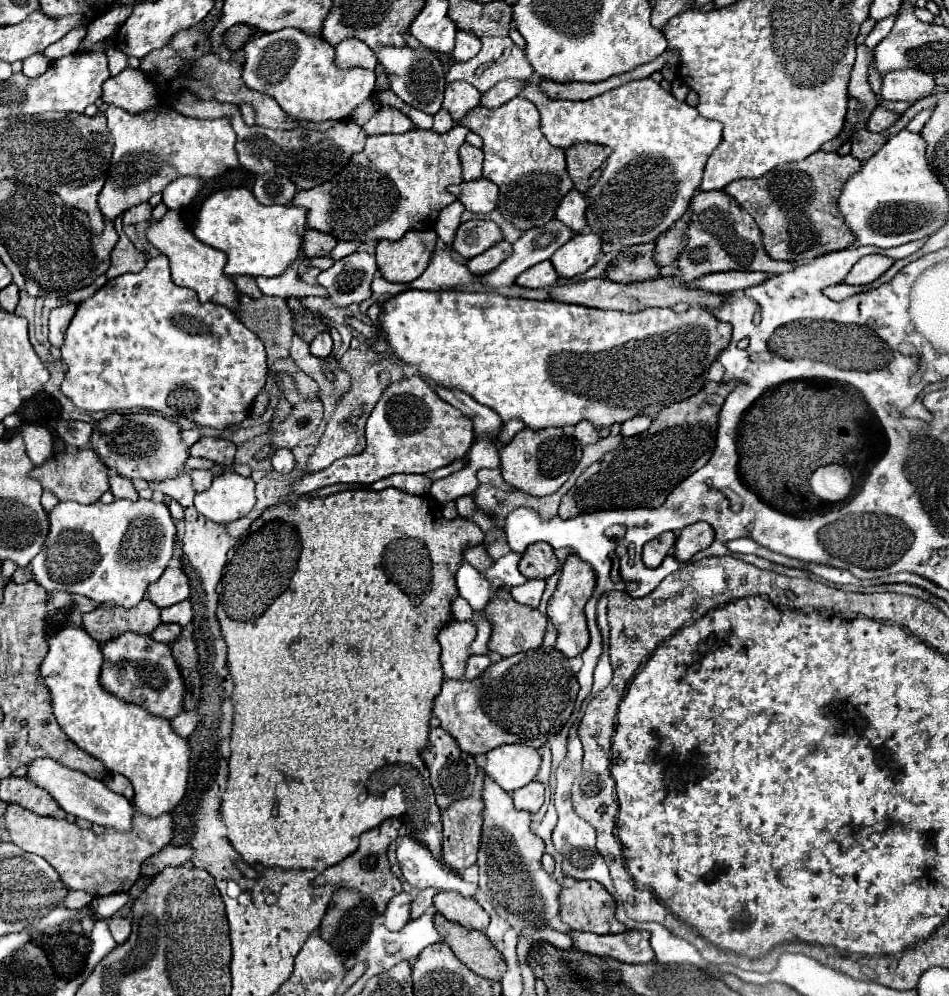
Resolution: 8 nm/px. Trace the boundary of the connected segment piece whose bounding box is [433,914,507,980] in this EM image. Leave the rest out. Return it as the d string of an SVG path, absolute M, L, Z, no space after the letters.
M435 914L433 920L443 942L447 942L447 946L465 966L469 966L475 974L491 980L503 978L507 964L501 952L491 944L491 940L483 932L463 928L461 924L449 922L441 914Z

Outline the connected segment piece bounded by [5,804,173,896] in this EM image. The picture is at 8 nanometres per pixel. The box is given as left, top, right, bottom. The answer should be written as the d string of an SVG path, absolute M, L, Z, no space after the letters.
M9 804L5 810L5 824L11 842L25 852L45 858L57 870L67 890L83 890L91 896L127 892L139 878L143 860L165 848L173 836L173 822L169 814L151 818L135 812L131 830L119 832L115 828L105 828L103 834L95 834L93 830L83 830L73 822L41 818L17 804Z

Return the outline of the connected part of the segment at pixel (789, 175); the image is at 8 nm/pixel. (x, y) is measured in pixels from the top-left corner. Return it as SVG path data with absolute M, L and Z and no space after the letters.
M815 152L801 162L781 164L775 170L767 172L763 178L735 180L729 186L725 186L723 192L733 196L737 200L737 204L753 216L753 220L757 222L757 226L761 230L763 248L767 250L767 254L773 260L805 264L823 254L829 254L835 250L845 250L855 242L855 236L851 236L851 232L847 232L847 226L843 224L843 220L839 220L839 210L835 208L835 196L839 196L839 188L843 186L843 180L847 180L847 176L855 174L859 168L861 168L861 162L857 158L853 158L851 154L839 156L837 152L833 152L833 154Z

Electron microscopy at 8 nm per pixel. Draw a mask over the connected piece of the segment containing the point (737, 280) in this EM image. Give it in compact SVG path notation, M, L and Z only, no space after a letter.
M715 272L715 274L707 274L701 276L695 284L687 284L687 286L695 286L701 290L709 290L715 294L733 294L733 292L741 292L745 288L757 286L761 282L765 282L771 274L763 274L763 272Z

